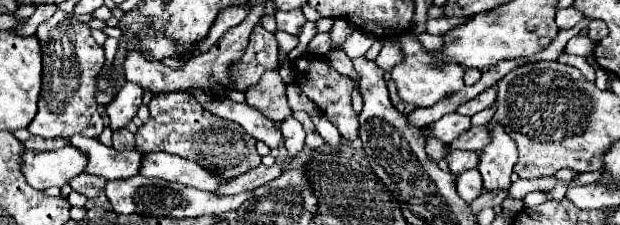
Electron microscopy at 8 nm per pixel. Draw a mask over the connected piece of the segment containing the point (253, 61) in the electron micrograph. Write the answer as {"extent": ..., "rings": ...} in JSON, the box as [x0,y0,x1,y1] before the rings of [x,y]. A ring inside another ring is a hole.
{"extent":[234,25,278,89],"rings":[[[262,25],[252,31],[250,43],[242,61],[234,67],[234,77],[238,77],[238,89],[246,89],[262,77],[264,71],[276,69],[278,65],[278,43],[272,33],[268,33]]]}

